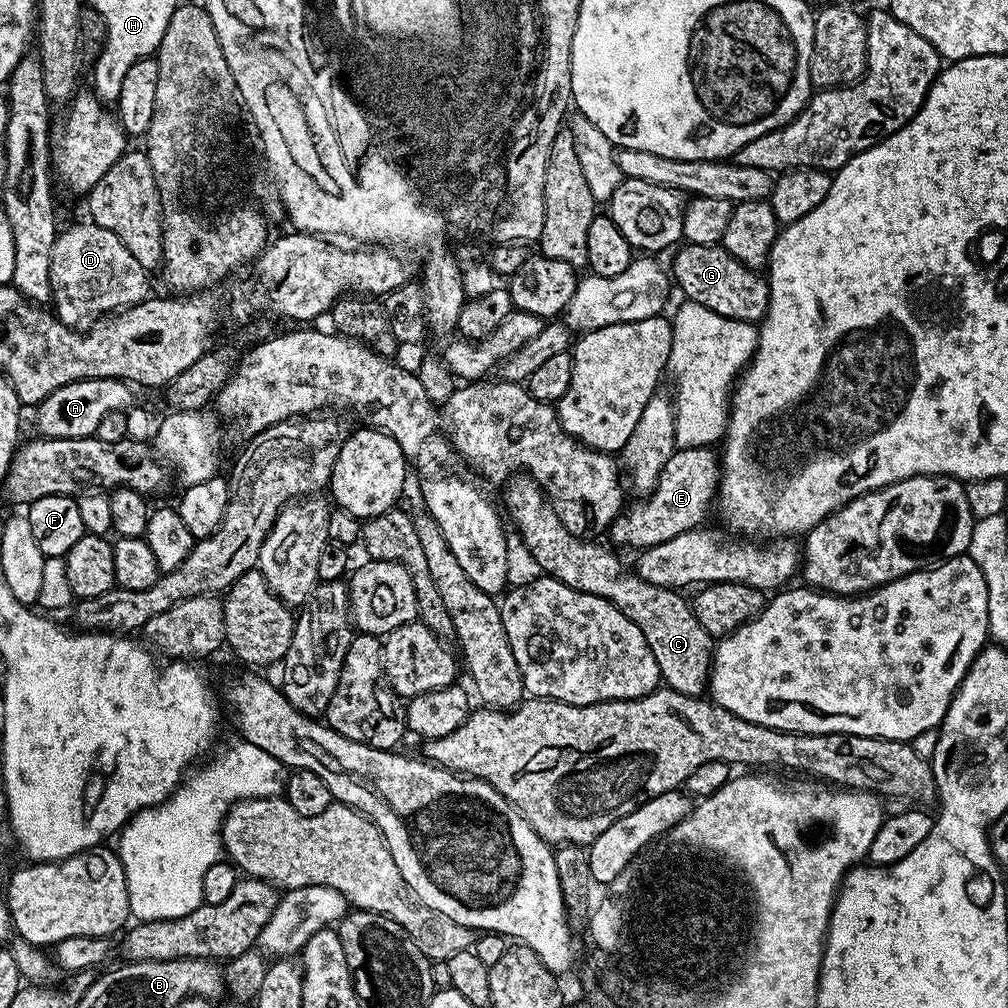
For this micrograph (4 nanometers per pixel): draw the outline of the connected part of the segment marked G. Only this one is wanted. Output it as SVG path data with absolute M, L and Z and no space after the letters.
M688 244L680 250L672 260L672 268L670 264L670 272L689 301L700 303L726 319L763 321L770 302L768 282L763 275L737 264L736 259L722 246Z

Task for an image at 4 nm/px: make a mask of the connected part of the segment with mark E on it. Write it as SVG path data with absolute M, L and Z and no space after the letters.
M715 447L677 448L670 462L666 462L656 489L637 499L640 501L632 509L629 507L612 521L611 543L643 550L662 542L670 542L670 538L678 538L678 534L688 532L691 528L701 527L707 521L704 519L707 518L708 511L711 508L713 511L714 501L720 491L721 467L722 460Z

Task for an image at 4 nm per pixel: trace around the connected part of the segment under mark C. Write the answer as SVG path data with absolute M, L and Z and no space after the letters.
M517 474L503 488L503 507L506 512L508 507L507 515L510 520L512 515L512 520L520 531L519 539L534 556L540 570L572 590L604 597L618 606L626 618L642 630L647 645L653 651L654 660L658 663L661 681L676 693L701 697L710 682L716 642L696 618L691 603L684 600L681 597L683 595L675 589L654 586L635 571L626 571L607 543L596 544L600 542L574 536L570 530L566 530L548 497L532 476Z

